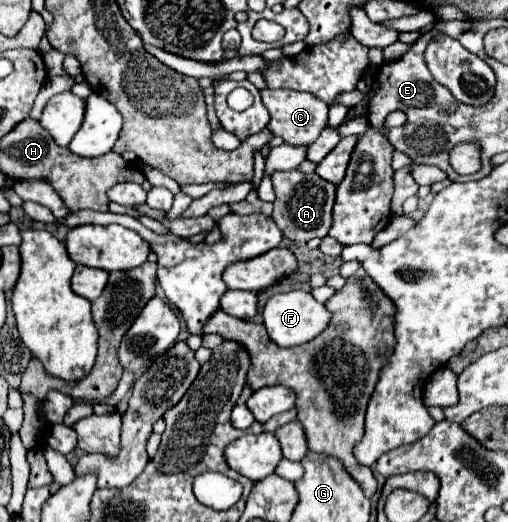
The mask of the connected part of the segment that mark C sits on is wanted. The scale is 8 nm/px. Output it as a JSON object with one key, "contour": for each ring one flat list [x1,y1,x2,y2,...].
{"contour":[[261,89,261,99,271,115,271,121,267,125,269,131,281,137,289,145,311,145,317,139,317,135,321,135,323,127,327,125,329,105,317,99,315,95,289,91,289,89]]}

